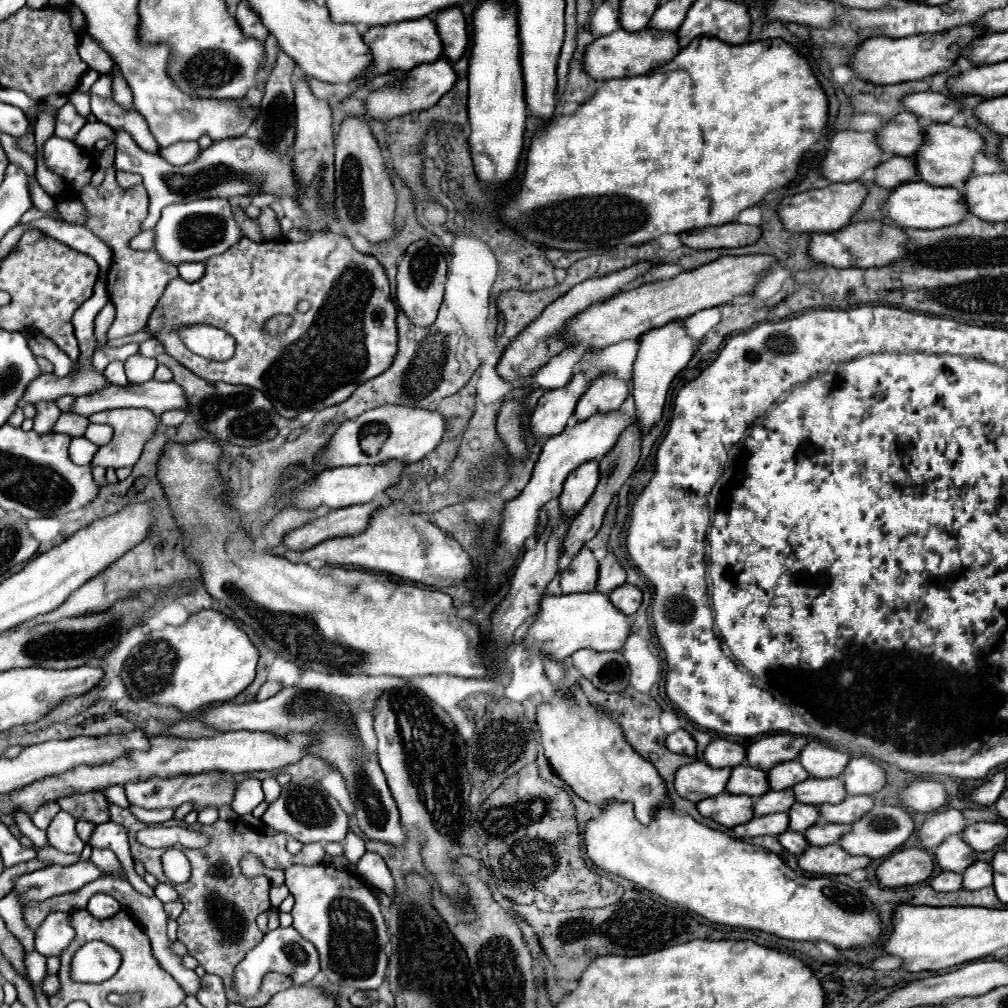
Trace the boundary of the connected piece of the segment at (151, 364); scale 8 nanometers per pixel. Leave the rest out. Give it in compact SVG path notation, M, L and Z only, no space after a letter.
M132 355L124 363L126 377L131 383L140 384L153 379L154 372L158 366L154 358L142 357L142 355Z

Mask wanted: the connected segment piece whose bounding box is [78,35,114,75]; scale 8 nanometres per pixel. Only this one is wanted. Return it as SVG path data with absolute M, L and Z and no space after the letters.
M82 35L80 45L78 45L78 55L90 69L98 71L98 75L110 75L112 73L112 67L114 67L112 59L88 35Z

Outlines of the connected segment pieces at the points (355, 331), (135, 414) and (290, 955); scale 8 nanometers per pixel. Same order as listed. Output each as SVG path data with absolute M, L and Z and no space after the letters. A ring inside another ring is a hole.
M320 231L320 233L314 233L308 241L302 241L302 243L294 243L294 241L262 241L262 243L254 243L246 237L242 237L232 249L228 249L228 253L224 253L224 257L210 257L206 261L206 275L196 281L196 283L188 283L184 281L182 277L176 277L172 279L156 309L150 313L150 319L146 323L146 331L162 343L164 351L168 355L172 355L178 363L182 363L184 367L188 367L192 373L196 373L198 377L202 377L204 381L208 383L218 383L218 381L224 381L224 383L232 383L232 385L246 385L246 387L254 387L254 389L260 389L272 403L274 403L274 409L286 417L286 419L292 419L292 417L298 417L304 409L322 409L322 407L330 407L330 405L338 405L340 401L346 401L352 391L356 391L358 385L362 385L364 381L384 373L394 357L396 357L396 351L398 351L398 327L396 327L396 307L392 303L392 297L390 297L390 289L388 289L388 277L384 273L384 267L380 265L380 279L378 279L378 261L376 257L372 255L366 255L366 253L360 253L358 249L354 249L354 245L342 237L342 235L336 235L332 231ZM278 313L288 313L294 317L294 323L292 327L278 335L278 337L268 337L264 331L262 331L262 325L268 317L272 315L278 315ZM190 323L208 323L208 325L214 325L214 327L220 327L224 329L226 333L230 333L234 339L236 339L236 353L230 361L210 361L210 359L204 359L200 355L194 355L192 351L188 351L184 347L184 343L178 339L178 335L174 333L178 325L190 325Z
M112 409L112 411L100 411L89 417L91 422L104 422L114 427L114 439L100 447L92 459L92 467L104 467L104 469L120 469L120 467L132 467L146 443L146 437L150 437L160 423L160 419L150 413L148 409Z
M278 927L274 931L268 931L264 935L264 939L260 941L260 945L256 945L244 957L244 961L238 963L238 967L234 971L234 991L240 997L246 997L246 999L256 997L260 993L260 979L266 973L270 973L270 971L276 971L276 973L282 973L282 975L290 975L294 979L294 985L306 985L320 971L318 951L294 927L286 927L286 929Z

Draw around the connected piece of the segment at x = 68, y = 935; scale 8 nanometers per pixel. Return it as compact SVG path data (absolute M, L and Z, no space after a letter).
M50 913L36 931L36 951L44 957L60 957L72 943L74 929L70 925L70 913Z

